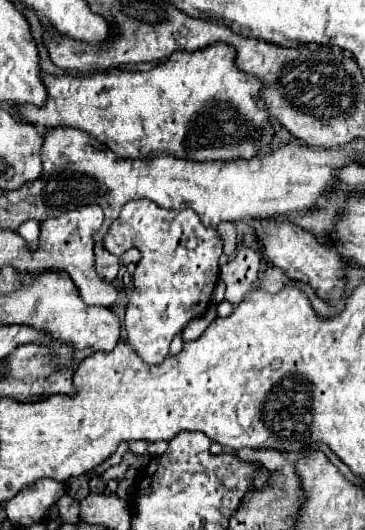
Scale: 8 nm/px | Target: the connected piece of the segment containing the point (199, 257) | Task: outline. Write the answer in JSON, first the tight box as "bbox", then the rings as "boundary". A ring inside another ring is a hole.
{"bbox":[102,198,222,364],"boundary":[[[142,198],[130,200],[122,208],[102,244],[110,254],[124,254],[128,248],[138,248],[142,254],[132,276],[134,290],[126,308],[124,328],[134,350],[146,362],[160,364],[168,356],[172,338],[190,320],[200,318],[208,310],[212,290],[218,282],[222,238],[214,226],[204,226],[190,208],[164,210],[152,200]]]}

